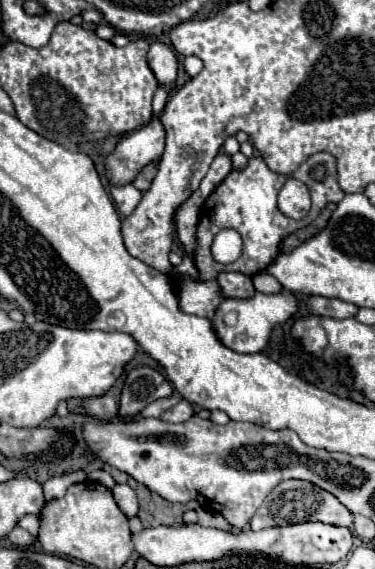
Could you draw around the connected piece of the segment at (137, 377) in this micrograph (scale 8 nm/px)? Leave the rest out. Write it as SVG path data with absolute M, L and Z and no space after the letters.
M149 366L133 368L127 374L127 380L123 386L119 414L125 418L133 416L141 412L147 404L167 398L171 394L173 394L173 386L159 370L149 368Z

